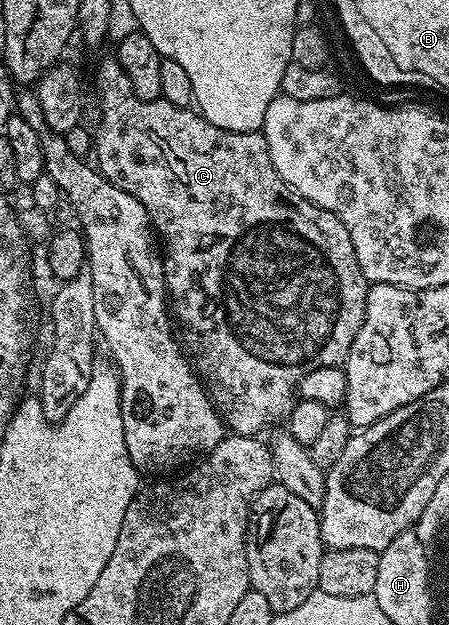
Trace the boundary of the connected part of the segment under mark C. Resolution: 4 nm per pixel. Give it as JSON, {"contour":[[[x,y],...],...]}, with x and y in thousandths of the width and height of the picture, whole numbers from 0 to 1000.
{"contour":[[[243,93],[243,96],[234,96],[234,98],[229,98],[229,99],[227,99],[227,102],[225,102],[225,104],[220,104],[220,106],[218,106],[218,109],[216,109],[216,117],[212,117],[212,118],[209,118],[209,122],[207,122],[207,134],[209,134],[209,138],[212,138],[212,139],[216,139],[216,173],[218,173],[218,179],[216,179],[216,213],[212,213],[212,214],[209,214],[209,218],[207,218],[207,237],[209,237],[209,240],[212,240],[212,242],[216,242],[216,256],[214,256],[214,254],[212,254],[212,267],[214,267],[214,270],[216,270],[216,274],[218,274],[218,275],[223,275],[223,278],[225,278],[225,282],[227,282],[227,283],[229,283],[229,285],[238,285],[238,286],[241,286],[241,288],[245,288],[245,290],[247,290],[247,293],[252,293],[252,294],[254,294],[254,296],[256,296],[256,298],[265,298],[265,304],[283,304],[283,310],[292,310],[292,312],[294,312],[294,314],[298,314],[298,315],[301,315],[301,317],[310,317],[310,323],[318,323],[318,330],[321,330],[321,331],[323,331],[323,334],[325,334],[325,336],[327,336],[327,342],[330,342],[330,344],[332,344],[332,355],[334,355],[334,360],[339,360],[339,363],[341,363],[341,365],[343,365],[343,366],[345,366],[345,371],[347,371],[347,376],[350,376],[350,378],[352,378],[352,379],[356,379],[356,378],[354,378],[354,376],[359,376],[359,378],[361,378],[361,381],[363,381],[363,382],[367,382],[367,403],[365,403],[365,397],[363,397],[363,421],[365,421],[365,424],[367,424],[367,466],[370,466],[370,469],[372,469],[372,474],[374,474],[374,478],[376,478],[376,480],[379,480],[379,482],[381,482],[381,499],[383,499],[383,504],[385,504],[385,506],[388,506],[388,507],[390,507],[390,512],[392,512],[392,517],[394,517],[394,518],[396,518],[396,520],[399,520],[399,525],[401,525],[401,518],[399,518],[399,517],[403,517],[403,525],[405,525],[405,528],[408,528],[408,530],[412,530],[412,531],[414,531],[414,534],[416,534],[416,536],[421,536],[421,538],[423,538],[423,541],[425,541],[425,542],[430,542],[430,544],[432,544],[432,550],[430,550],[430,557],[432,557],[432,563],[430,563],[430,570],[428,570],[428,568],[425,568],[425,581],[428,581],[428,584],[430,584],[430,587],[432,587],[432,590],[434,590],[434,594],[437,594],[437,597],[439,597],[439,600],[441,600],[441,603],[443,603],[443,606],[445,606],[445,610],[448,610],[448,613],[450,613],[450,614],[454,614],[454,616],[459,616],[459,618],[461,618],[461,626],[463,626],[463,629],[465,629],[465,638],[468,638],[468,640],[472,640],[472,643],[474,643],[474,650],[477,650],[477,653],[481,653],[481,654],[483,654],[483,659],[486,659],[486,661],[488,661],[488,662],[490,662],[490,664],[492,664],[492,672],[494,672],[494,675],[497,675],[497,677],[499,677],[499,678],[501,678],[501,682],[503,682],[503,686],[508,686],[508,690],[510,690],[510,691],[512,691],[512,693],[519,693],[519,694],[526,694],[526,696],[530,696],[530,698],[572,698],[572,696],[575,696],[575,694],[581,694],[581,690],[586,690],[586,688],[588,688],[588,685],[590,685],[590,683],[595,683],[595,682],[597,682],[597,678],[608,678],[608,677],[612,677],[612,675],[615,675],[615,672],[617,672],[617,670],[621,670],[621,669],[624,669],[624,666],[626,666],[626,670],[628,670],[628,667],[633,667],[633,666],[635,666],[635,664],[637,664],[637,661],[641,661],[641,658],[644,658],[644,654],[646,654],[646,653],[650,653],[650,651],[653,651],[653,648],[655,648],[655,645],[657,645],[657,629],[659,629],[659,624],[661,624],[661,614],[664,614],[664,613],[666,613],[666,611],[668,611],[668,608],[673,608],[673,605],[675,605],[675,603],[679,603],[679,602],[682,602],[682,600],[684,600],[684,598],[693,598],[693,592],[710,592],[710,590],[713,590],[713,589],[737,589],[737,587],[744,587],[744,586],[751,586],[751,584],[757,584],[757,582],[759,582],[759,581],[762,581],[762,578],[766,578],[766,574],[768,574],[768,570],[771,570],[771,566],[773,566],[773,565],[775,565],[775,563],[777,563],[777,562],[780,562],[780,560],[782,560],[782,547],[791,547],[791,534],[800,534],[800,522],[804,522],[804,520],[806,520],[806,518],[808,518],[808,502],[811,502],[811,501],[813,501],[813,474],[815,474],[815,470],[820,470],[820,469],[822,469],[822,458],[824,458],[824,453],[822,453],[822,450],[820,450],[820,448],[815,448],[815,445],[813,445],[813,440],[811,440],[811,438],[808,438],[808,432],[800,432],[800,419],[797,419],[797,418],[795,418],[795,414],[793,414],[793,413],[791,413],[791,394],[782,394],[782,374],[773,374],[773,362],[764,362],[764,355],[755,355],[755,349],[753,349],[753,347],[751,347],[751,346],[748,346],[748,344],[746,344],[746,342],[737,342],[737,341],[735,341],[735,339],[731,339],[731,338],[728,338],[728,336],[719,336],[719,334],[717,334],[717,333],[713,333],[713,331],[710,331],[710,330],[702,330],[702,328],[699,328],[699,326],[697,326],[697,325],[693,325],[693,322],[688,322],[688,320],[686,320],[686,318],[684,318],[684,317],[675,317],[675,315],[673,315],[673,314],[670,314],[670,312],[666,312],[666,309],[664,309],[664,307],[659,307],[659,306],[657,306],[657,302],[653,302],[653,301],[650,301],[650,299],[648,299],[648,298],[639,298],[639,291],[630,291],[630,285],[621,285],[621,278],[619,278],[619,277],[617,277],[617,274],[615,274],[615,272],[612,272],[612,266],[610,266],[610,264],[608,264],[608,261],[606,261],[606,259],[604,259],[604,246],[601,246],[601,245],[599,245],[599,235],[597,235],[597,234],[595,234],[595,227],[592,227],[592,226],[590,226],[590,221],[588,221],[588,216],[584,216],[584,213],[581,213],[581,211],[579,211],[579,210],[570,210],[570,211],[517,211],[517,210],[514,210],[514,208],[506,208],[506,206],[503,206],[503,205],[499,205],[499,203],[494,203],[494,200],[490,200],[490,198],[472,198],[472,197],[470,197],[470,194],[468,194],[468,192],[463,192],[463,190],[461,190],[461,189],[459,189],[459,187],[454,187],[454,186],[450,186],[450,184],[445,184],[445,182],[441,182],[441,181],[439,181],[439,179],[437,179],[437,178],[432,178],[432,174],[430,174],[430,173],[401,173],[401,171],[399,171],[399,170],[381,170],[381,163],[372,163],[372,162],[370,162],[370,160],[361,160],[361,158],[356,158],[356,157],[352,157],[352,158],[345,158],[345,160],[314,160],[314,158],[310,158],[310,155],[307,155],[307,154],[303,154],[303,150],[298,150],[298,147],[296,147],[296,139],[294,139],[294,138],[292,138],[292,131],[290,131],[290,130],[287,130],[287,126],[285,126],[285,125],[283,125],[283,118],[281,118],[281,117],[278,117],[278,115],[276,115],[276,112],[274,112],[274,110],[269,110],[269,107],[267,107],[267,106],[265,106],[265,99],[263,99],[263,98],[261,98],[261,96],[258,96],[258,93]]]}

